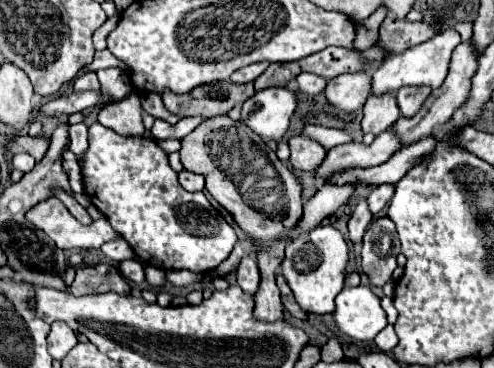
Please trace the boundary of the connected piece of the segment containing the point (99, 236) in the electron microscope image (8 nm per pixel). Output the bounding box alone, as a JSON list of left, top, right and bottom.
[25,197,118,249]

